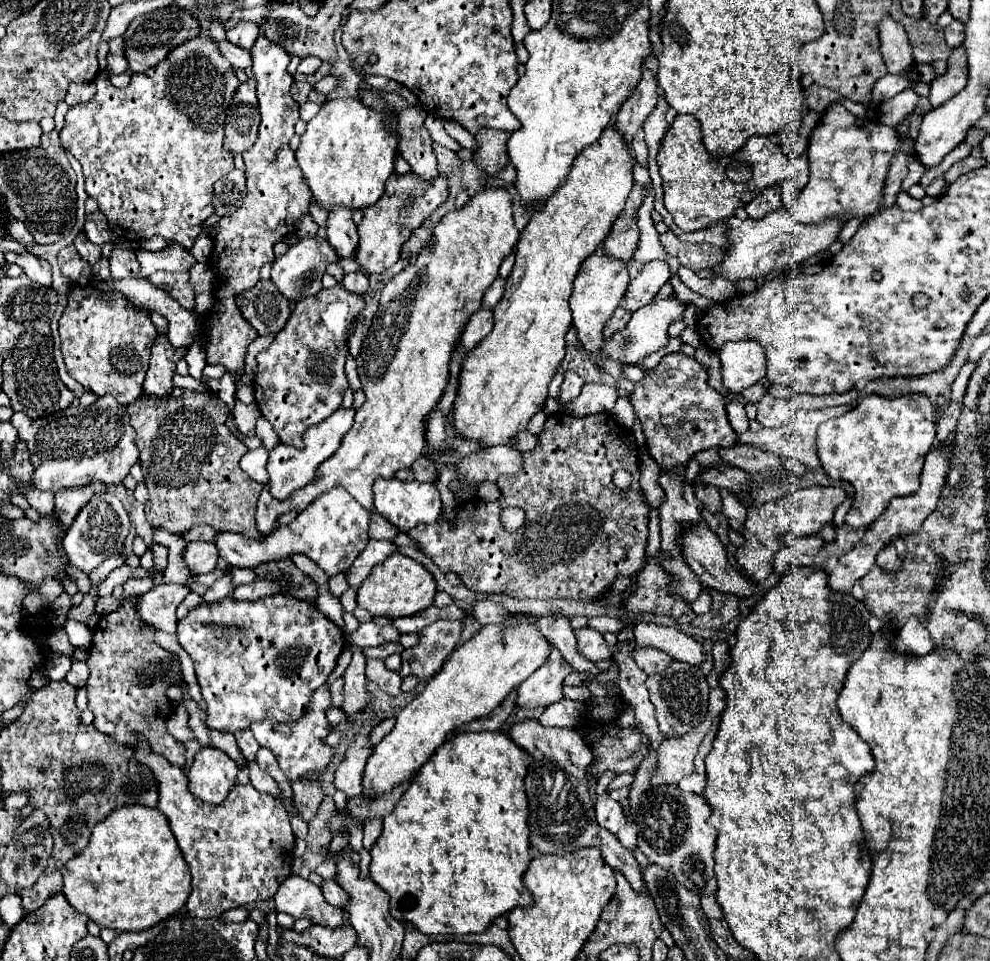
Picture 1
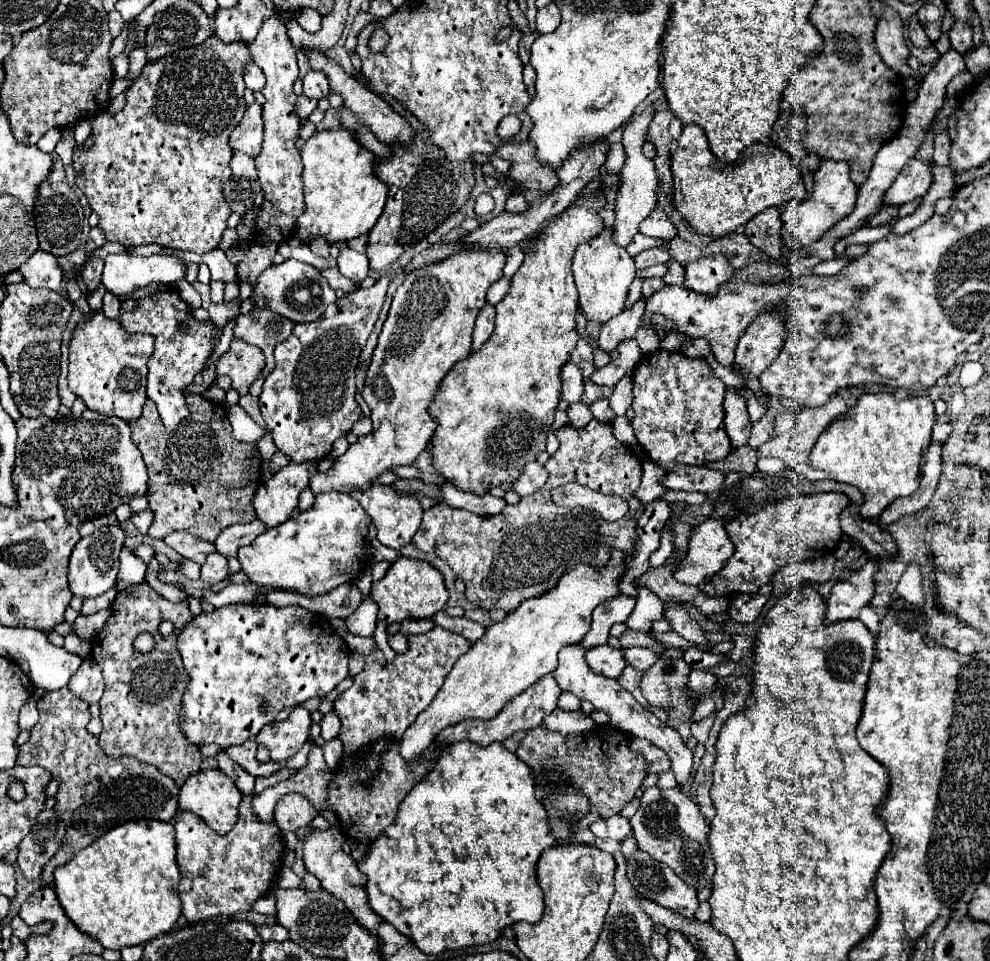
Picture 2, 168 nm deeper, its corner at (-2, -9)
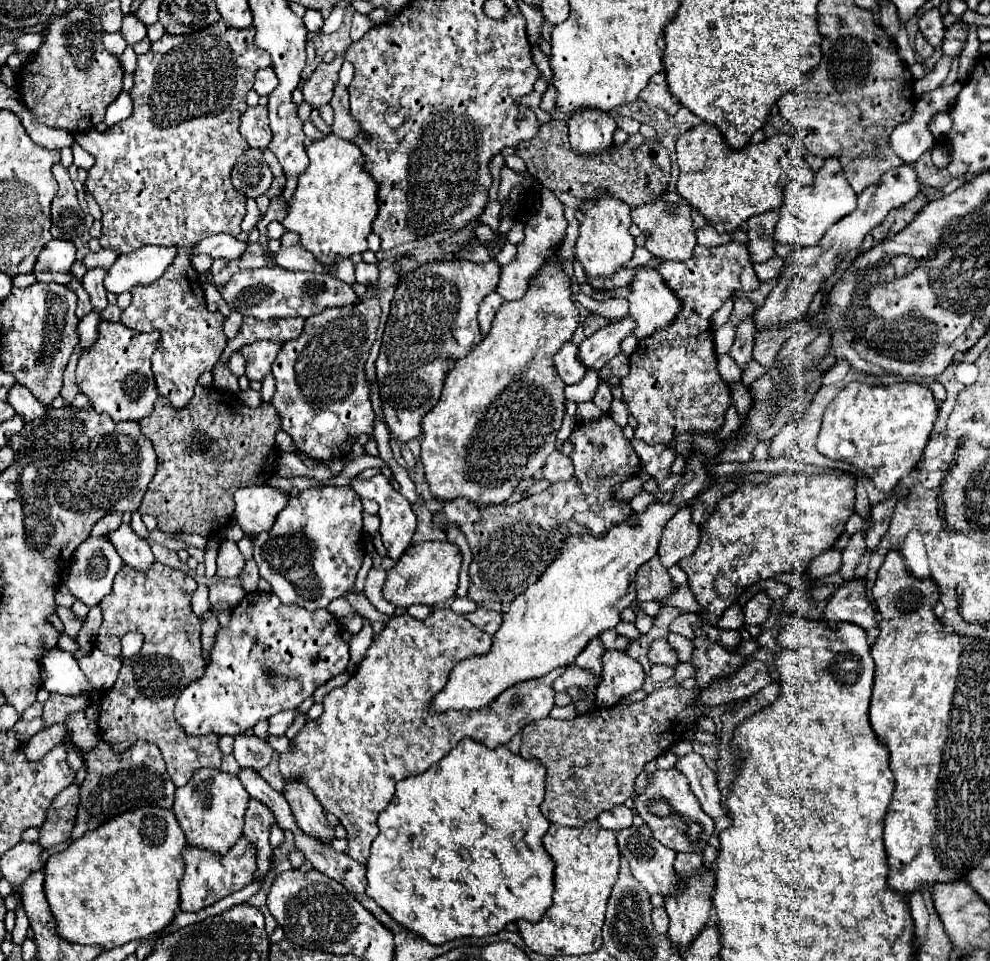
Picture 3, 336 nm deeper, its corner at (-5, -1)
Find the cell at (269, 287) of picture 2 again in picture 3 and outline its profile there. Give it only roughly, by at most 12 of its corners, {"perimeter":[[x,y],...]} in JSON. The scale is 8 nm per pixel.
{"perimeter":[[242,270],[220,290],[258,320],[308,318],[358,298],[332,274]]}

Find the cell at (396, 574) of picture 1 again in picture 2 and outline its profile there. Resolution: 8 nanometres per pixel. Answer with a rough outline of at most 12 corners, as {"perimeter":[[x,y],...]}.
{"perimeter":[[399,556],[371,594],[387,624],[443,610],[443,574]]}

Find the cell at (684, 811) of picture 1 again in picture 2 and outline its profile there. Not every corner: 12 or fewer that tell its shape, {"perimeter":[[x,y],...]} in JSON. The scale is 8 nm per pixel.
{"perimeter":[[651,786],[631,818],[641,850],[695,890],[715,864],[699,806]]}

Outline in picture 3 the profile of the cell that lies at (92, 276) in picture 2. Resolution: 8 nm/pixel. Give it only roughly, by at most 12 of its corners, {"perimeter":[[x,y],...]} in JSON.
{"perimeter":[[92,268],[82,278],[94,310],[108,306],[106,270]]}

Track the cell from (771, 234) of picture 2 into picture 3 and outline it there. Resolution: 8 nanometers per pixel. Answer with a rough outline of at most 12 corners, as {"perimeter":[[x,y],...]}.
{"perimeter":[[778,210],[746,222],[752,262],[774,258]]}

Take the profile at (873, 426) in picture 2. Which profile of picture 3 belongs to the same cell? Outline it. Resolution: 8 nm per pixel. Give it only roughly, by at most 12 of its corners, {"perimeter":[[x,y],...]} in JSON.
{"perimeter":[[852,382],[818,452],[888,494],[920,464],[938,406],[918,382]]}

